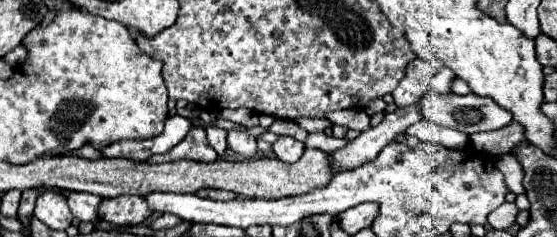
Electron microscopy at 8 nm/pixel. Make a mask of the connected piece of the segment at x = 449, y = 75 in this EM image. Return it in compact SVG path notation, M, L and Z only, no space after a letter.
M441 68L435 76L433 76L433 86L437 86L437 90L441 92L441 94L447 94L447 92L451 92L451 82L453 82L453 78L455 78L455 74L449 70L449 68Z

